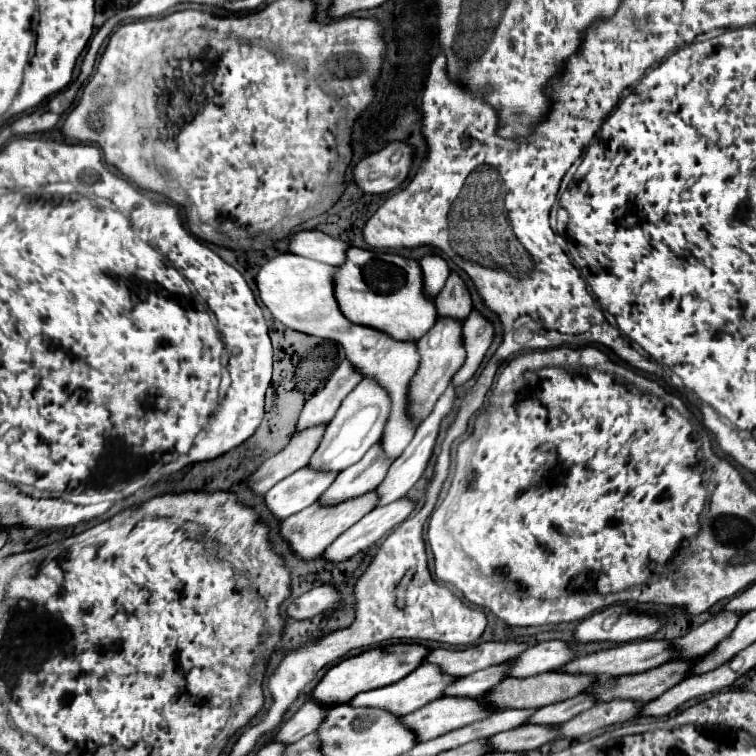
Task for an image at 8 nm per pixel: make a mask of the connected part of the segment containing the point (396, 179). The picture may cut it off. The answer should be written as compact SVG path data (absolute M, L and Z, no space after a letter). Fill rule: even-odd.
M391 142L379 152L363 156L353 168L353 184L365 194L383 194L399 188L411 168L413 148L405 142Z

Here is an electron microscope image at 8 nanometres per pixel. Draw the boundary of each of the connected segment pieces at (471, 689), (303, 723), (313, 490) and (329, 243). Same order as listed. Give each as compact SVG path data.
M499 664L499 666L489 666L483 668L475 674L469 674L465 678L459 678L457 682L453 682L451 686L447 686L443 696L463 696L463 698L479 698L487 688L491 688L491 684L501 682L501 678L505 678L509 664Z
M305 702L289 720L285 720L277 730L271 742L283 742L283 744L293 744L301 740L303 736L311 734L313 728L321 722L321 716L327 712L327 706Z
M303 468L275 484L263 500L269 512L277 520L283 520L317 502L317 498L329 488L333 480L335 476L319 476L319 472L309 472Z
M301 230L295 232L289 240L289 252L305 258L313 258L331 266L341 264L345 260L345 250L349 246L341 240L335 240L319 230Z

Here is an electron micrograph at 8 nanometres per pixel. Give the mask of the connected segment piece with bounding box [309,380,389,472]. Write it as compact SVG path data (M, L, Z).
M361 380L357 388L343 400L337 416L327 424L321 444L311 456L309 468L321 472L343 472L345 468L359 462L365 456L365 452L381 440L381 428L385 428L385 416L389 416L389 396L385 396L385 392L377 388L377 384Z

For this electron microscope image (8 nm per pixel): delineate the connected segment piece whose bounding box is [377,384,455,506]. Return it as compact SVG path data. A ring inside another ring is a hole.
M449 384L449 388L445 390L445 394L441 396L441 400L435 404L433 412L431 412L431 414L427 416L427 420L423 420L423 424L417 428L417 432L415 432L411 444L409 444L409 446L405 448L405 452L391 464L391 468L389 468L389 472L387 472L387 476L385 476L385 480L377 486L377 498L379 498L377 506L387 506L387 504L399 500L399 498L405 496L405 494L409 492L409 488L421 478L421 474L425 472L427 462L429 462L429 458L431 458L431 454L433 454L433 446L435 446L437 434L439 434L439 424L441 424L441 420L447 416L447 412L453 408L453 398L455 398L455 388L453 388L453 384Z

